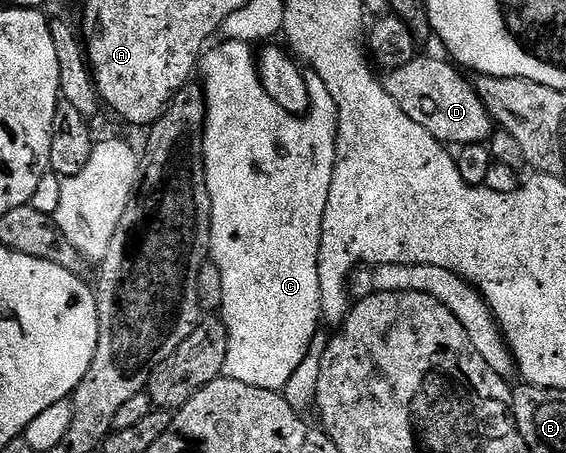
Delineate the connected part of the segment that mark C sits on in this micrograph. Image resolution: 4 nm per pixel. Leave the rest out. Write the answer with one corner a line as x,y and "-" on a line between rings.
225,39
218,47
210,46
199,60
199,79
203,84
205,95
205,125
201,136
201,158
205,160
205,184
211,197
211,229
209,230
209,251
211,262
219,269
222,277
223,295
219,310
220,318
225,320
227,329
227,361
223,372
224,378
243,381
243,385
255,385
259,389
284,392
287,381
291,381
291,373
299,369
303,357
307,357
307,349
315,337
322,322
321,290
319,289
319,245
323,233
323,213
327,209
327,197
331,193
331,177
335,169
337,156
337,106
327,93
327,85
323,85
319,73
309,69
304,72
309,94
309,110
304,115
288,115
267,93
261,84
256,62
249,59
250,44

